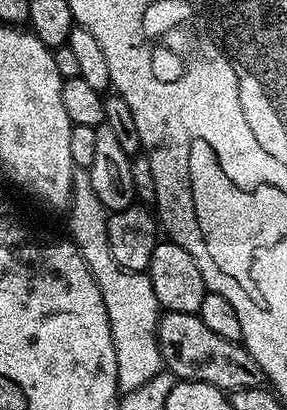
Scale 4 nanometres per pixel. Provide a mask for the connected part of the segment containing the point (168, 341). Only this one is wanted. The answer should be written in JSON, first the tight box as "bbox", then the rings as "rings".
{"bbox":[157,312,266,390],"rings":[[[165,312],[157,324],[157,341],[164,367],[178,381],[207,382],[222,390],[260,388],[266,383],[263,370],[246,350],[244,343],[219,338],[215,330],[203,326],[200,315],[192,312]]]}

